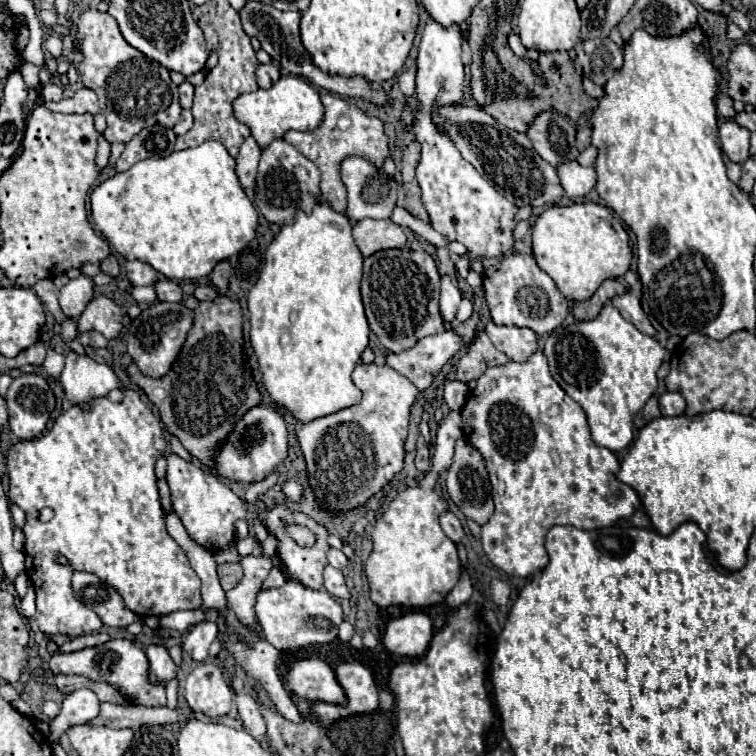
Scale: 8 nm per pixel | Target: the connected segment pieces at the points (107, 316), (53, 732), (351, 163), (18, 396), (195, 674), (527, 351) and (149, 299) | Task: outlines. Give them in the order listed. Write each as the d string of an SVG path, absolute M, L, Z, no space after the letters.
M96 296L86 306L86 310L82 312L82 316L78 320L78 332L98 330L108 340L112 340L122 330L124 314L126 314L124 308L120 308L112 298L108 298L108 296Z
M88 688L76 690L64 698L60 714L50 722L50 742L58 744L60 736L74 724L86 724L100 712L100 700Z
M346 158L342 162L342 180L348 188L348 210L346 216L350 218L352 224L364 220L364 218L390 218L392 208L396 206L396 180L388 178L382 168L372 166L364 158Z
M20 374L14 378L12 386L8 388L6 394L6 406L8 406L8 424L10 430L20 438L20 440L32 440L32 436L40 436L46 430L46 422L50 418L50 412L54 410L54 394L48 386L48 382L38 376L38 374Z
M198 664L186 678L184 698L190 708L202 712L208 718L226 716L234 702L234 692L226 684L220 668L216 664Z
M488 320L484 330L492 344L514 362L526 362L538 350L538 336L530 328L496 326Z
M154 286L134 287L132 296L138 304L148 305L156 301L156 293Z

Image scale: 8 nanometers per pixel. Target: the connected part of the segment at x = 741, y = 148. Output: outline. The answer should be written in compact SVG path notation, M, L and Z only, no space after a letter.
M736 122L720 124L720 146L732 162L742 164L748 158L750 132Z

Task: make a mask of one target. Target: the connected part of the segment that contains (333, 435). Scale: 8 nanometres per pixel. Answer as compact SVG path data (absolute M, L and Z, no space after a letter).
M358 364L352 378L362 390L360 404L302 424L296 434L306 460L308 484L316 502L328 512L362 508L402 470L410 406L418 396L414 384L390 366Z

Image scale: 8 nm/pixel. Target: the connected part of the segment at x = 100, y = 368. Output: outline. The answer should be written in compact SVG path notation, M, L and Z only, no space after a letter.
M76 352L66 354L66 366L60 376L60 384L66 398L84 410L90 410L90 400L104 398L110 390L122 386L120 378L108 364Z

